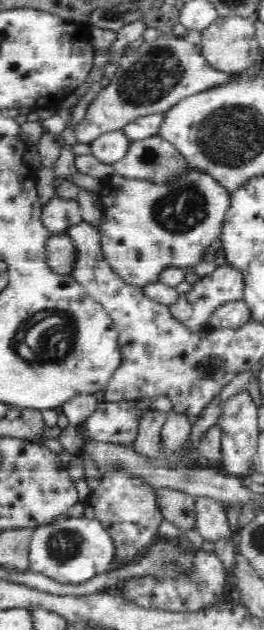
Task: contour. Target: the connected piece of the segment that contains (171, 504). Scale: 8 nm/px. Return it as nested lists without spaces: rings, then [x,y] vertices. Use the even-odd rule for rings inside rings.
[[[159,489],[157,495],[159,508],[166,522],[179,527],[182,531],[198,528],[195,510],[195,497],[180,490]]]

